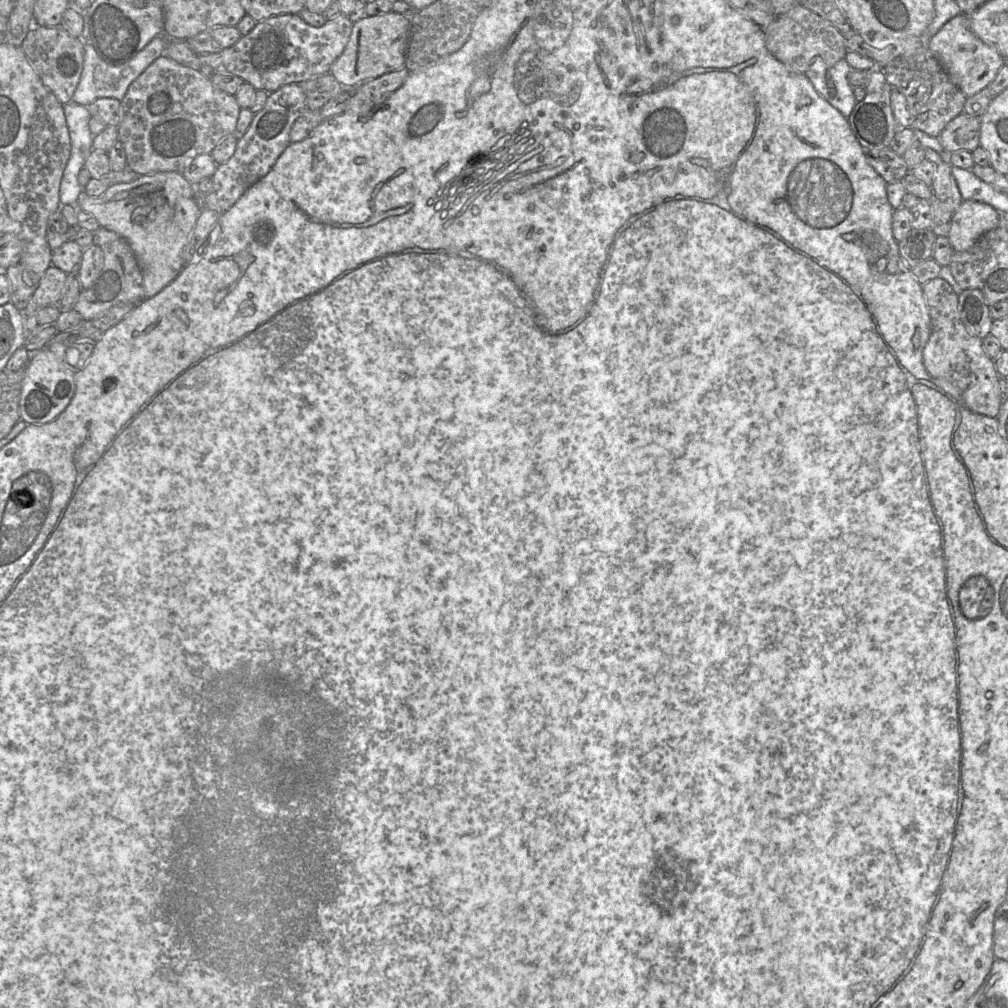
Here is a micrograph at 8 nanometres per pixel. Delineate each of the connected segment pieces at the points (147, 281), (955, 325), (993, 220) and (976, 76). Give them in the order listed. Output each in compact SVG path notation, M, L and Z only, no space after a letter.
M156 172L156 173L149 173L149 174L141 175L138 178L136 178L133 182L112 183L102 195L97 196L97 197L89 196L88 194L86 194L86 192L83 189L83 191L78 197L78 201L76 204L78 209L88 212L89 214L92 214L99 222L100 227L103 227L103 228L106 228L107 230L111 230L115 232L116 234L123 237L129 244L142 271L145 298L152 298L156 296L165 287L167 287L173 280L176 279L176 277L180 274L180 272L182 271L184 267L183 251L187 243L189 242L191 234L193 233L193 229L196 225L196 222L202 210L195 203L195 199L193 196L194 186L198 187L198 185L192 185L190 182L188 182L187 179L180 172Z
M940 277L924 283L922 291L930 318L930 335L922 353L928 374L955 387L963 405L970 411L996 418L1002 404L998 385L1000 376L994 360L986 354L981 339L971 335L962 323L958 312L958 295Z
M963 201L952 215L948 240L953 252L970 249L977 240L999 223L999 213L992 206Z
M963 12L947 21L929 38L927 45L952 82L966 97L971 97L988 87L1004 65L1004 57L975 35L970 27L969 15Z

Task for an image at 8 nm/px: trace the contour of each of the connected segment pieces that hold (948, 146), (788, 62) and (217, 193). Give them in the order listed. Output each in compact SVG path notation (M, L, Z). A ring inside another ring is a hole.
M961 113L952 119L937 137L948 152L970 151L980 145L981 117Z
M796 5L786 13L776 16L763 29L763 33L769 53L791 70L803 74L815 57L821 57L831 67L844 59L848 51L844 45L844 37L836 27L803 5Z
M299 84L285 85L269 93L264 108L254 115L247 132L238 140L233 156L217 166L212 176L213 188L206 194L205 207L223 214L264 177L289 146L291 128L305 109L306 96Z

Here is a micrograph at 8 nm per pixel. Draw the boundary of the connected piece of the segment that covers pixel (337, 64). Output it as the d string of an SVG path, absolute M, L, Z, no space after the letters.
M390 11L376 16L365 16L353 23L352 32L342 54L335 60L330 74L345 89L354 89L368 80L405 67L409 43L410 18Z

